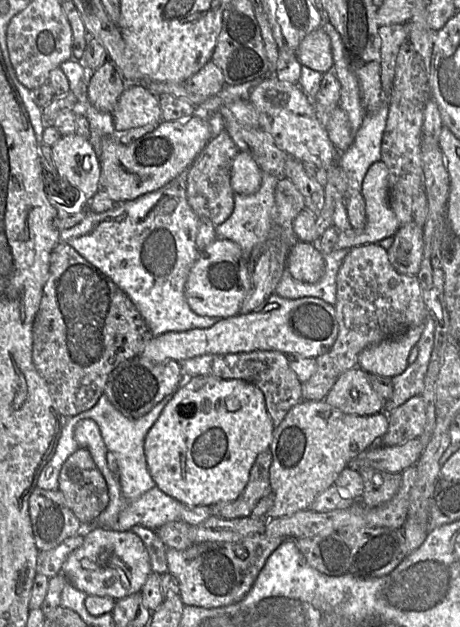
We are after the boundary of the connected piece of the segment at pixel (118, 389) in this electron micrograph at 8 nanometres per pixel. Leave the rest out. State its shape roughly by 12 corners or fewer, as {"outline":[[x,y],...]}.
{"outline":[[138,355],[111,372],[104,394],[137,419],[182,382],[176,360]]}

